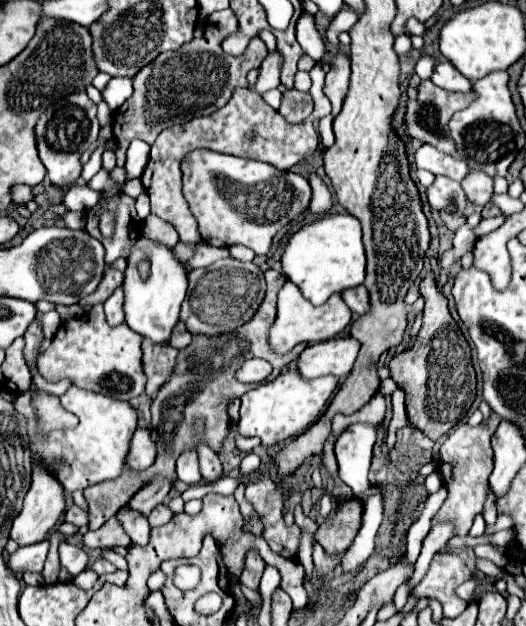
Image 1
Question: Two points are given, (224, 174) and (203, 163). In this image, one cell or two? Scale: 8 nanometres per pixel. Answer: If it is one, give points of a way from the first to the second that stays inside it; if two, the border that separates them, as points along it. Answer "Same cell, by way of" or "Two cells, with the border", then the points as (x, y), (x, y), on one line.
Same cell, by way of (211, 166)

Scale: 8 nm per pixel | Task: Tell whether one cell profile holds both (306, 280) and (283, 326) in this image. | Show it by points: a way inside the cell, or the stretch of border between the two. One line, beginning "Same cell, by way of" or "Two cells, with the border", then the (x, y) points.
Two cells, with the border (287, 280), (295, 283), (300, 288), (302, 295), (317, 306), (326, 303), (332, 295), (336, 293), (341, 294)

